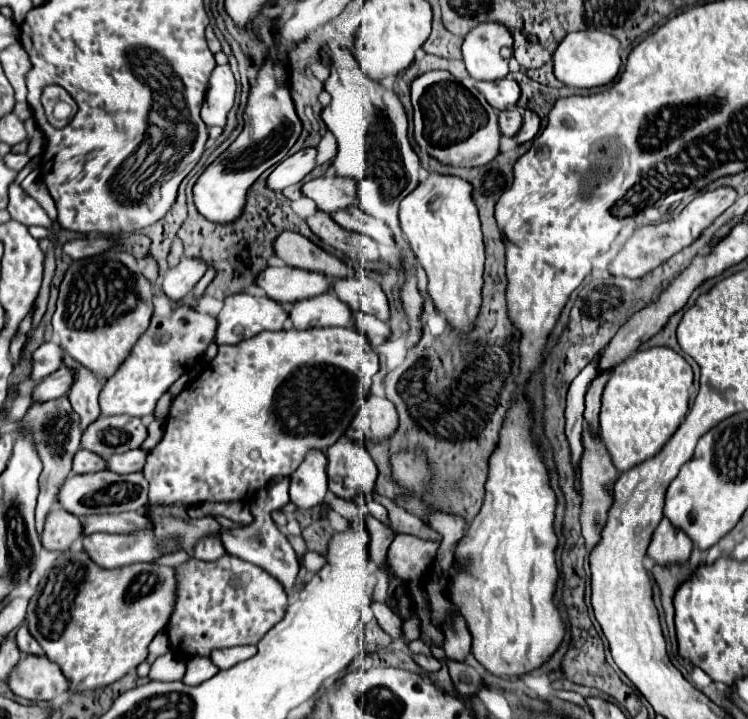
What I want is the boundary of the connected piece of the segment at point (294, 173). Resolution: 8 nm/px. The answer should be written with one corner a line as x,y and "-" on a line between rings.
302,148
296,154
280,162
268,176
268,188
284,190
296,182
302,182
316,168
316,148

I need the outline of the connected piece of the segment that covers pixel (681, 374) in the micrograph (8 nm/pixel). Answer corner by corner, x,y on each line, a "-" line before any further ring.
664,346
638,350
610,372
602,392
600,436
618,472
626,472
662,450
688,412
690,386
690,364

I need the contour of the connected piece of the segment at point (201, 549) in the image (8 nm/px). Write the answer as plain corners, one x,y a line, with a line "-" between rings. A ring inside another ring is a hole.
214,538
202,540
202,542
198,544
198,548
194,548
194,558
204,560
204,562
214,562
214,560
222,558
224,554
226,554
226,550
222,548
220,540
214,540

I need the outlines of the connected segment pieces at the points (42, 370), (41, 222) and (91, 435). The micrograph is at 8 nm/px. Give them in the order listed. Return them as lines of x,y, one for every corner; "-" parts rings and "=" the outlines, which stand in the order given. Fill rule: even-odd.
46,342
34,352
34,368
32,378
42,380
44,376
50,376
64,364
64,348
58,342
=
18,182
10,184
10,204
8,204
8,212
10,216
24,224
24,226
46,226
50,228
50,218
46,214
46,210
24,192
24,188
=
100,416
82,434
82,448
88,448
104,458
140,448
148,430
142,418
132,416

